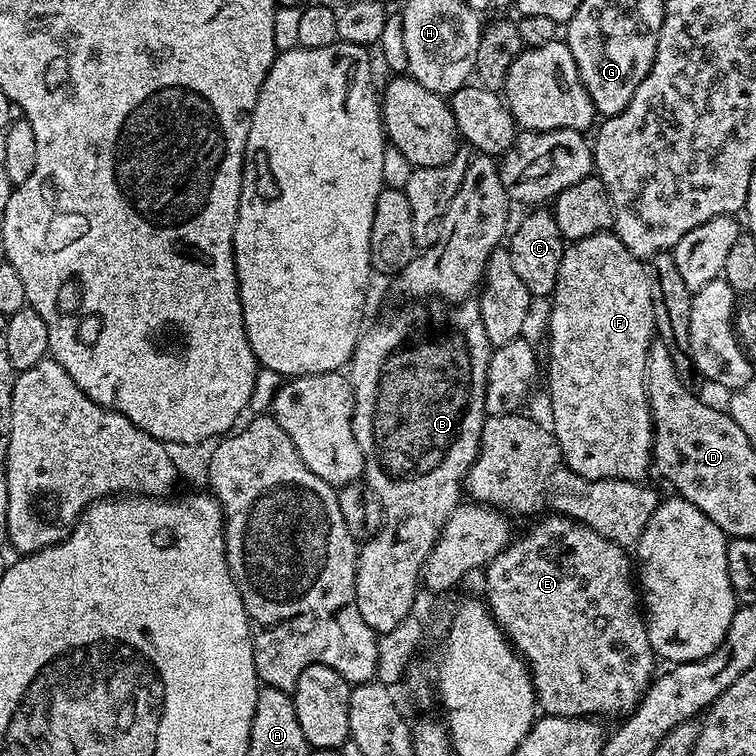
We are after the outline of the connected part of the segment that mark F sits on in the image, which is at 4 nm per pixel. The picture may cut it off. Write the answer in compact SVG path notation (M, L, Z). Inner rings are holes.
M609 230L607 232L599 232L593 236L587 236L581 240L573 240L565 247L564 257L562 258L562 266L558 270L558 282L556 283L556 289L552 291L550 297L550 303L552 303L552 313L548 316L548 396L552 399L552 421L550 421L550 427L553 432L556 433L556 440L560 443L560 449L564 455L564 462L568 465L568 468L572 472L582 474L582 478L590 478L591 480L639 480L643 481L644 476L654 464L654 445L656 443L656 433L652 425L652 406L648 396L648 351L652 348L652 342L657 335L656 330L656 289L654 287L654 277L650 271L649 265L645 263L641 257L635 256L634 253L629 250L626 245L623 244L619 238L617 238L615 231Z

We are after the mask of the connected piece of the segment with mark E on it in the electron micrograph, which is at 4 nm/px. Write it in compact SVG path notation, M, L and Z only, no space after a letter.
M548 514L540 520L525 536L517 535L509 544L508 549L492 563L496 568L496 588L486 588L486 603L492 612L504 635L512 641L513 648L524 657L524 663L528 665L532 673L532 685L536 690L536 698L539 707L549 716L586 716L589 718L600 718L604 716L616 716L619 712L628 714L639 704L648 685L652 683L657 675L658 657L652 651L650 638L648 637L648 626L642 615L641 605L638 603L638 588L634 583L634 564L628 561L628 556L621 545L607 540L585 524L577 524L569 516L563 514Z

